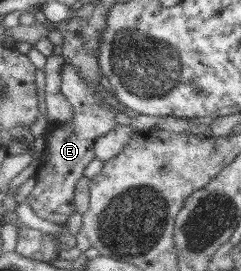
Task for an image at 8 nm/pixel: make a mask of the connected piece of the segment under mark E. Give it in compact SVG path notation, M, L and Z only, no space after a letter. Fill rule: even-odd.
M65 64L61 71L61 94L69 101L72 111L72 119L67 122L57 123L57 128L54 131L47 131L44 136L48 142L46 162L41 162L39 168L34 175L36 181L35 186L26 198L26 203L29 204L33 212L43 220L47 220L57 225L65 225L67 220L75 211L74 192L77 186L77 181L84 176L85 167L95 158L93 145L100 136L107 134L115 128L117 121L115 116L125 109L125 106L119 102L119 99L112 93L105 91L101 84L89 84L77 72L77 69L71 64Z

